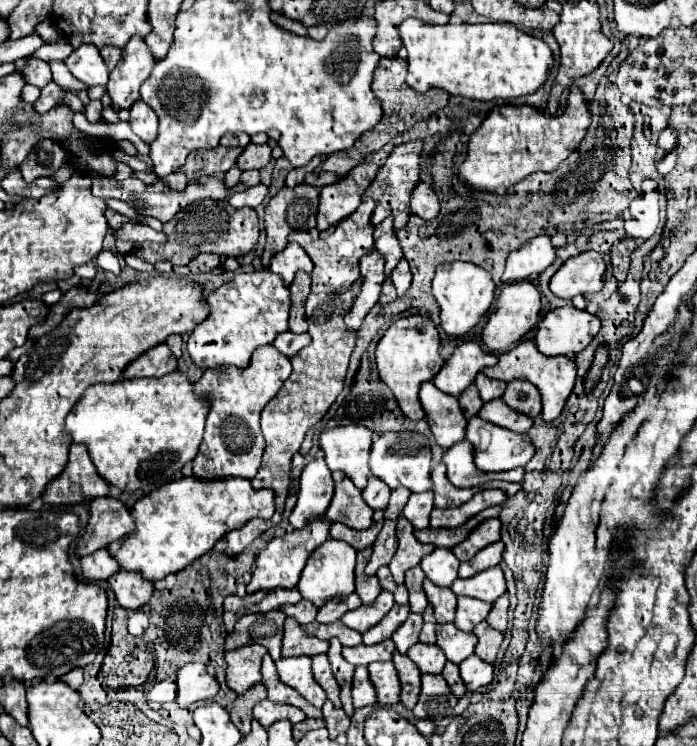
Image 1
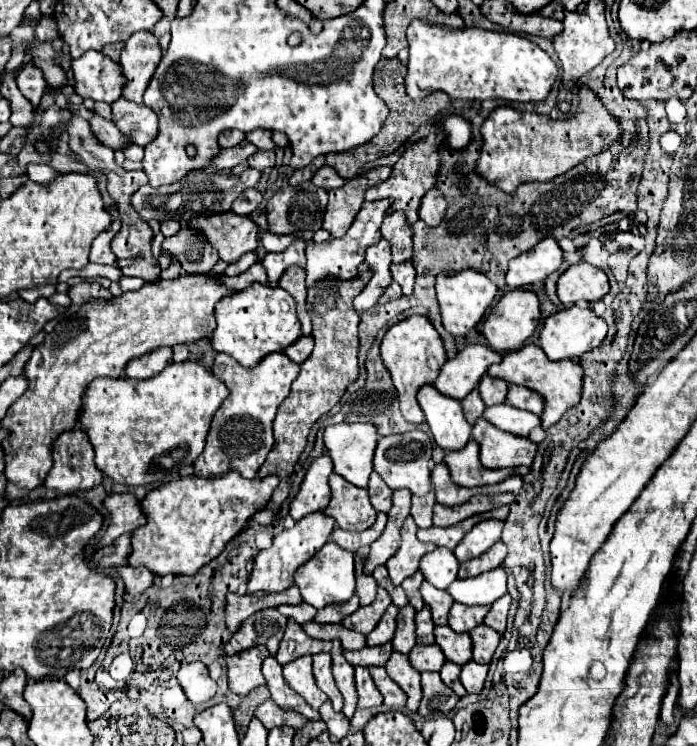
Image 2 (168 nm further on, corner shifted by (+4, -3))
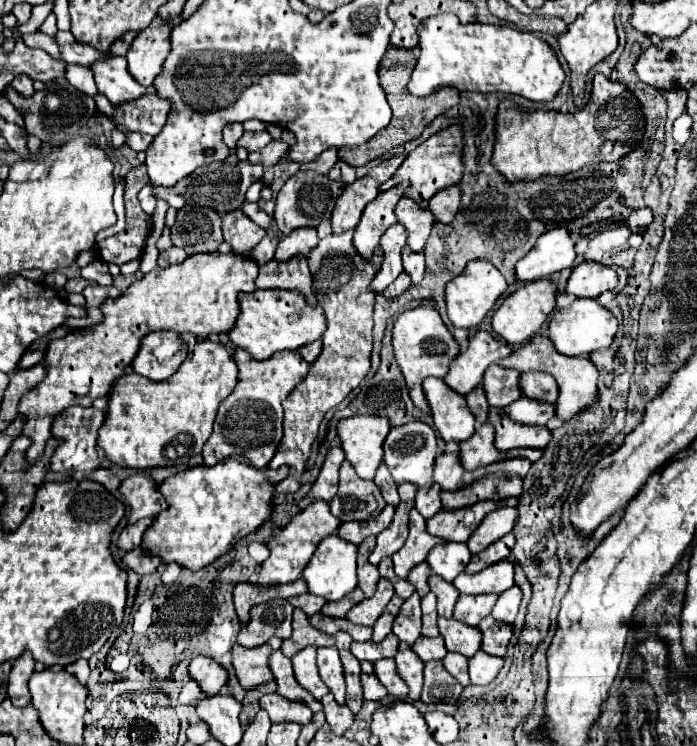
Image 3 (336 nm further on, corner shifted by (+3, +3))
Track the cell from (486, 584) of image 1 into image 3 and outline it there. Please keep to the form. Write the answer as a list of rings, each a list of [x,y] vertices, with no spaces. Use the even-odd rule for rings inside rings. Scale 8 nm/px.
[[[514,559],[498,561],[480,573],[460,573],[452,583],[466,595],[502,593],[514,585]]]

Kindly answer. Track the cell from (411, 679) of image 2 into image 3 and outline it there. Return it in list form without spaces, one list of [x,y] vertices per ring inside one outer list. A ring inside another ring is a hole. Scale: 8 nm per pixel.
[[[400,643],[398,653],[396,653],[396,665],[398,665],[398,673],[400,677],[406,681],[406,685],[410,687],[408,697],[412,701],[420,699],[420,691],[422,691],[422,669],[424,663],[418,659],[418,655],[410,649],[408,643]]]

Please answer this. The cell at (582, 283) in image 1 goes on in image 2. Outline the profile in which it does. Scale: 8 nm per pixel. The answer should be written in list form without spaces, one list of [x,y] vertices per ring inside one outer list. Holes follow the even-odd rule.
[[[589,263],[571,265],[557,281],[557,297],[565,307],[577,301],[599,301],[609,291],[607,275]]]

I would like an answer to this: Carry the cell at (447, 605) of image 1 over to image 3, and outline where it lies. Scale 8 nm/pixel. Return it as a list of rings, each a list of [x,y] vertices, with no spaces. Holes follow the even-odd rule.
[[[432,575],[430,577],[430,591],[436,593],[436,597],[438,597],[438,615],[440,617],[452,617],[454,605],[456,605],[458,595],[460,595],[456,591],[456,587],[452,583],[444,581],[442,577]]]

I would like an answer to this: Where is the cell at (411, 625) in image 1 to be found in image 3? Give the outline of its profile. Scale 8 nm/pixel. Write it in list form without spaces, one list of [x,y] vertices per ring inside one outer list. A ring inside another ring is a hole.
[[[420,595],[408,597],[394,621],[394,635],[412,645],[420,637]]]

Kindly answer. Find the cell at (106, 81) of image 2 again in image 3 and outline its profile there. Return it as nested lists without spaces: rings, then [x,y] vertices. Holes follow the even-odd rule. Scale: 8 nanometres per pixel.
[[[112,57],[106,61],[98,61],[92,65],[92,73],[98,85],[98,91],[108,97],[112,105],[130,103],[146,93],[156,93],[156,87],[144,87],[126,69],[124,57]]]

